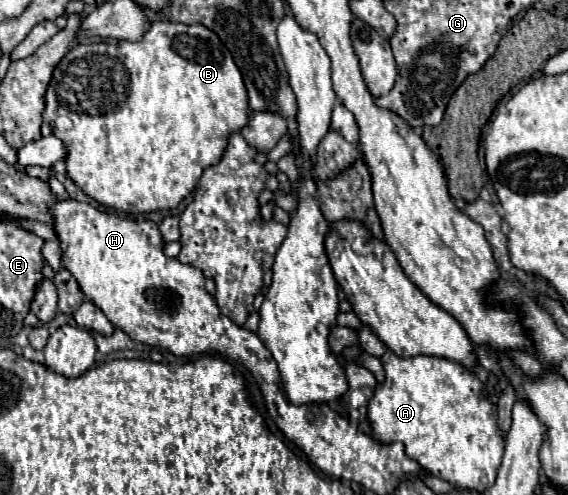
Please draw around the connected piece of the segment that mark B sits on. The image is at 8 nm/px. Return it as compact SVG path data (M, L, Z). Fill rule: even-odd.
M152 21L152 25L146 29L144 37L136 43L132 41L110 41L110 43L78 43L72 47L54 69L52 81L46 89L46 107L42 113L44 121L50 125L52 133L64 141L66 147L66 173L68 179L72 179L88 197L96 199L98 203L128 213L128 215L142 215L152 211L166 211L174 209L196 185L204 169L216 165L228 145L228 137L234 131L240 131L242 125L248 121L248 101L246 101L246 87L242 81L242 75L238 73L238 67L234 65L234 59L230 51L224 47L224 43L218 39L218 35L204 25L184 25L184 23L172 23L172 21Z

